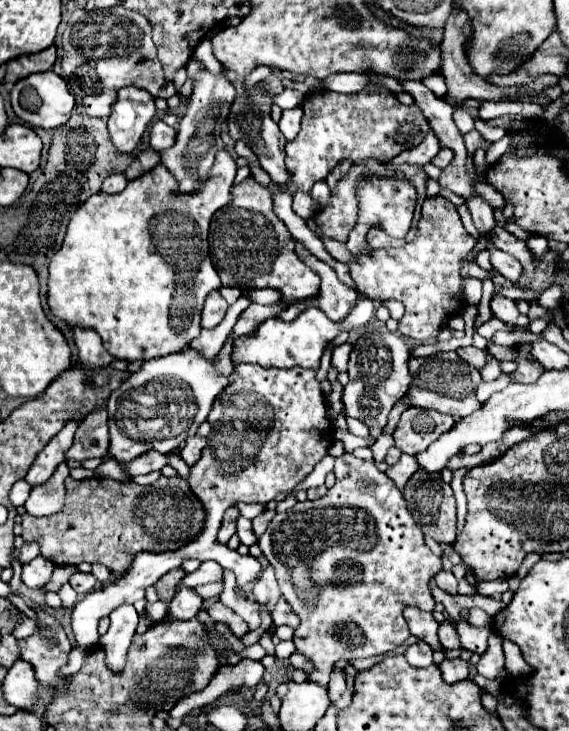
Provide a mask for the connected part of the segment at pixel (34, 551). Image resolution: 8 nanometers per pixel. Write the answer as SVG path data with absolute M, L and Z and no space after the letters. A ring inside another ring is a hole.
M32 541L32 543L24 543L24 547L22 547L22 555L20 555L20 561L22 563L30 563L32 559L36 559L40 555L40 545L36 543L36 541Z

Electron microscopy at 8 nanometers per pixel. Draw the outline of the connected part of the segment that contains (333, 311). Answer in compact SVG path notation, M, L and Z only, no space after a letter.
M296 243L296 253L298 257L314 271L320 275L321 284L320 292L316 297L302 301L298 305L292 305L290 309L286 309L286 313L280 313L276 319L280 321L294 321L304 309L308 307L318 307L328 315L329 319L334 319L334 321L342 321L356 305L356 299L360 299L358 291L348 287L346 283L342 283L336 275L336 271L318 261L314 255L310 255L300 243Z

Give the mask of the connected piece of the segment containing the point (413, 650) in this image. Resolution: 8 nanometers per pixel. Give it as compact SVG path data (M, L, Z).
M416 643L416 645L410 645L404 653L404 657L408 659L408 663L412 667L430 667L434 661L432 661L432 647L426 645L426 643Z

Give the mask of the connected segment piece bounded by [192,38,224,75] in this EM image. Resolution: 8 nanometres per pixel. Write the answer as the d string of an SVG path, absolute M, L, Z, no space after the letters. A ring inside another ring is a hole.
M204 38L198 43L192 54L192 58L204 63L206 69L214 75L218 75L218 73L224 71L224 65L216 61L216 57L212 51L211 40L208 38Z

